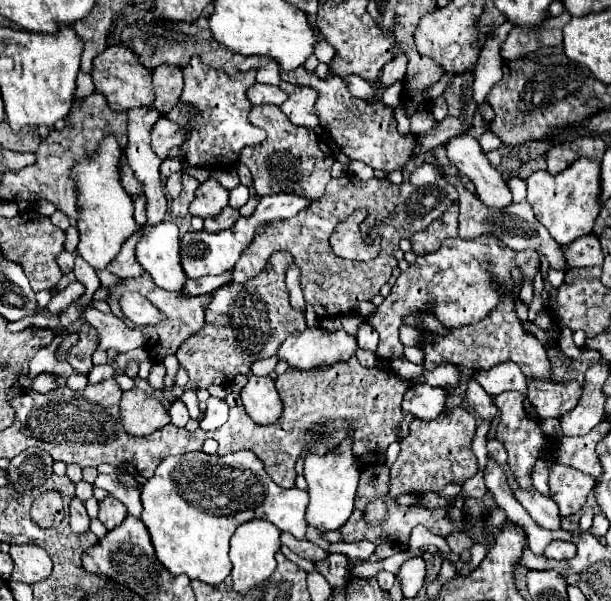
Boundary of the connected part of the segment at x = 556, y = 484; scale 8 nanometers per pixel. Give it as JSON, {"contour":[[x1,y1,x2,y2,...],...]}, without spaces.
{"contour":[[553,464,549,472,549,496,557,502,561,516,579,512,585,504,587,494,593,492,595,478,563,464]]}

